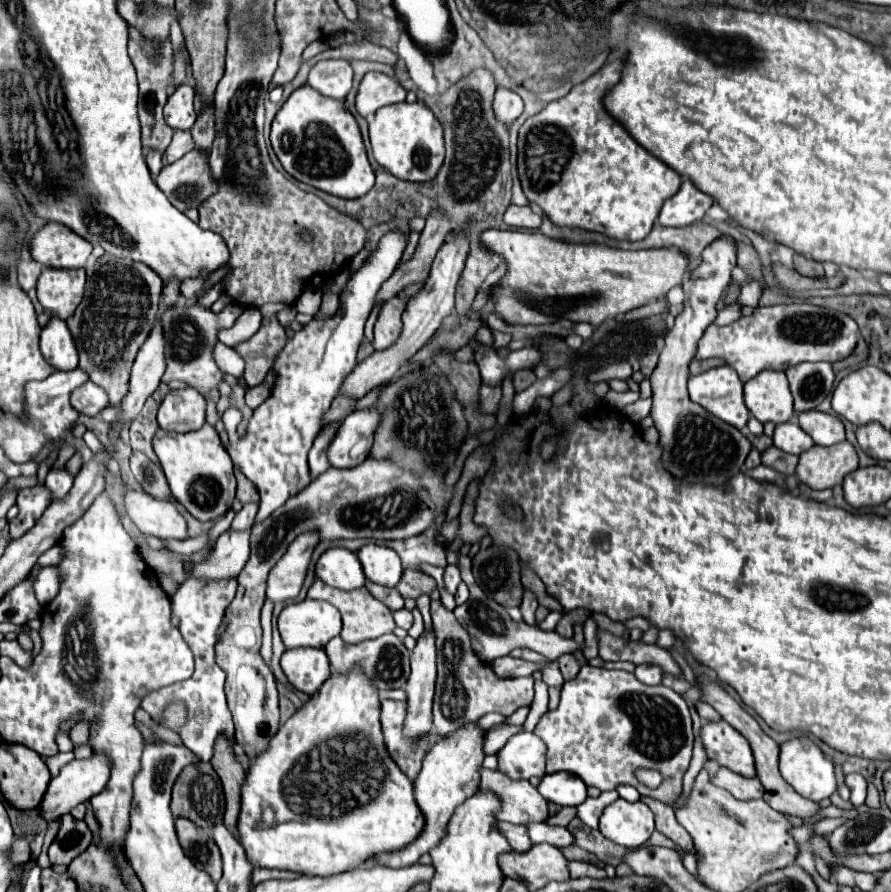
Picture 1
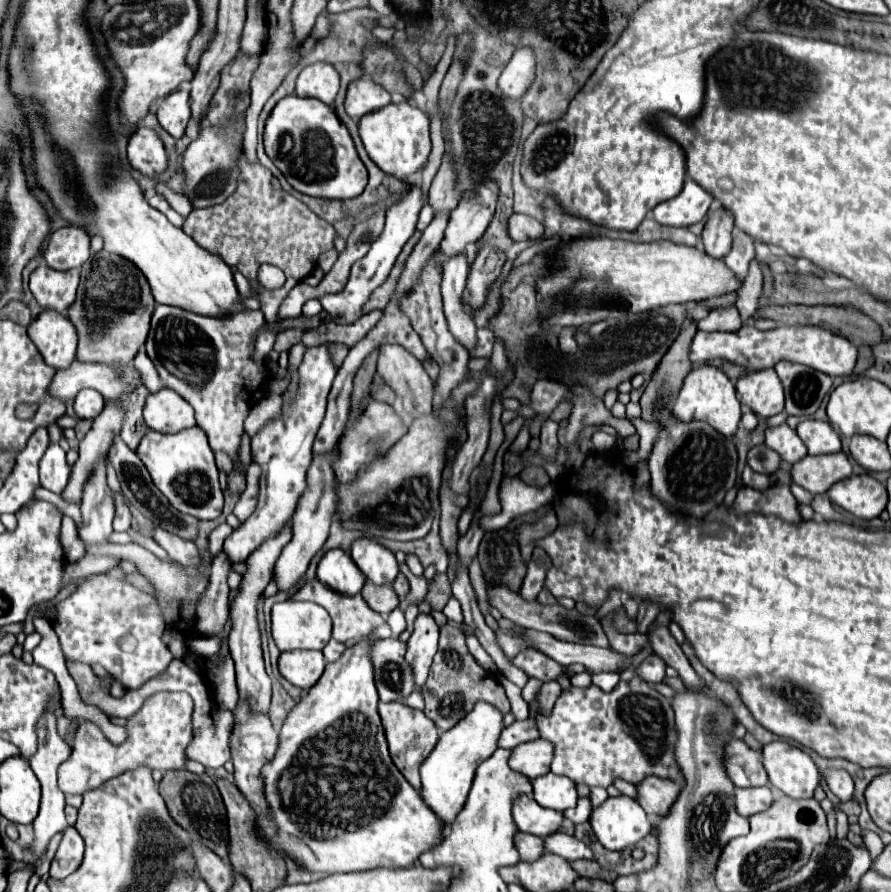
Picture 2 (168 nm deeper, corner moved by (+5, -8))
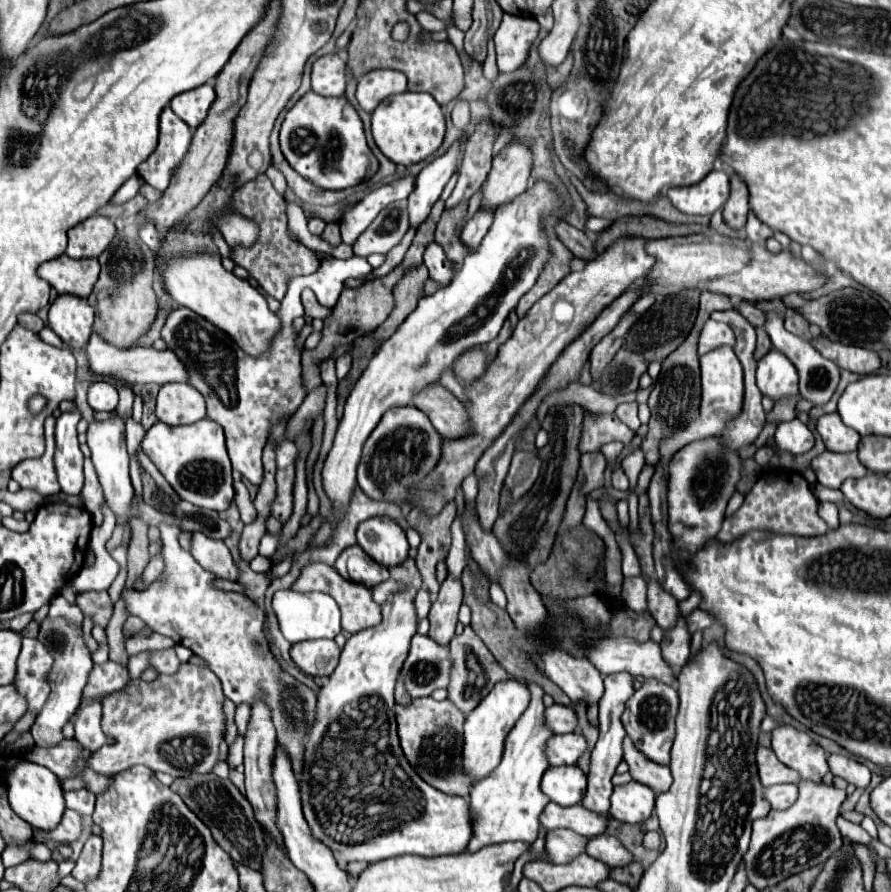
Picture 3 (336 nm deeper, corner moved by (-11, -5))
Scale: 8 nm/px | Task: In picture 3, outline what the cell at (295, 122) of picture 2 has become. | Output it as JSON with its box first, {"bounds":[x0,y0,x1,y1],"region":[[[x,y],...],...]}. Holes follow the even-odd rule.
{"bounds":[280,91,380,189],"region":[[[308,91],[286,113],[280,129],[280,147],[286,161],[304,179],[316,183],[320,189],[348,189],[372,179],[380,167],[370,151],[362,121],[346,97],[322,97]]]}

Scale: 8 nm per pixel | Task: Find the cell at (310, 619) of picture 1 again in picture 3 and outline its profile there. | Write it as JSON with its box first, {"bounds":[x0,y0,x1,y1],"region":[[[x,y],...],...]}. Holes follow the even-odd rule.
{"bounds":[272,589,342,643],"region":[[[292,589],[276,591],[272,599],[272,607],[280,621],[280,631],[290,643],[312,641],[312,639],[334,639],[342,631],[340,609],[336,601],[326,593],[316,593],[316,591],[314,593],[296,593]]]}

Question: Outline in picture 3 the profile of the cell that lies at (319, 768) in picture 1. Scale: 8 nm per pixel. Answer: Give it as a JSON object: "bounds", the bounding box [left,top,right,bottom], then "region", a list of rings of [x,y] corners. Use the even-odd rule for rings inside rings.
{"bounds":[300,589,472,863],"region":[[[404,589],[404,593],[394,593],[382,605],[382,615],[384,619],[380,625],[364,629],[346,641],[338,667],[324,681],[318,693],[316,717],[304,743],[304,767],[300,773],[304,817],[306,821],[314,821],[312,825],[316,827],[320,827],[318,821],[326,821],[326,847],[332,849],[340,863],[374,863],[396,855],[454,855],[464,851],[472,837],[468,803],[458,795],[446,795],[422,781],[404,757],[396,733],[394,685],[408,655],[410,639],[418,627],[412,595],[408,589]]]}

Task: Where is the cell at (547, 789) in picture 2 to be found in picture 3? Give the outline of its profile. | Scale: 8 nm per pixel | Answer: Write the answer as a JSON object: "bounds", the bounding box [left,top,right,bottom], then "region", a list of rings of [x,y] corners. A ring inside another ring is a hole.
{"bounds":[542,767,586,805],"region":[[[548,767],[542,777],[544,793],[560,805],[576,805],[584,797],[586,775],[576,767]]]}

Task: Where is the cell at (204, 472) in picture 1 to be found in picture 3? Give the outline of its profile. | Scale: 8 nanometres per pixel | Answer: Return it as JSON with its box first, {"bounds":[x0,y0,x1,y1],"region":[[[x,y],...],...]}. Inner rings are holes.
{"bounds":[142,419,234,511],"region":[[[202,419],[182,427],[170,427],[158,421],[158,425],[152,425],[146,431],[142,449],[180,499],[214,511],[226,511],[230,507],[234,499],[232,465],[224,445],[224,433],[212,419]]]}

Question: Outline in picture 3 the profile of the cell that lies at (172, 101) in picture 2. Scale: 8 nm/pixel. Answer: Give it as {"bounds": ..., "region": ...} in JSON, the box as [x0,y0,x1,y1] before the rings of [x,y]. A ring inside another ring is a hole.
{"bounds":[170,85,216,129],"region":[[[200,85],[192,91],[184,91],[184,93],[176,95],[170,101],[170,107],[190,129],[196,129],[206,119],[206,113],[208,113],[214,97],[216,95],[214,95],[212,85]]]}

